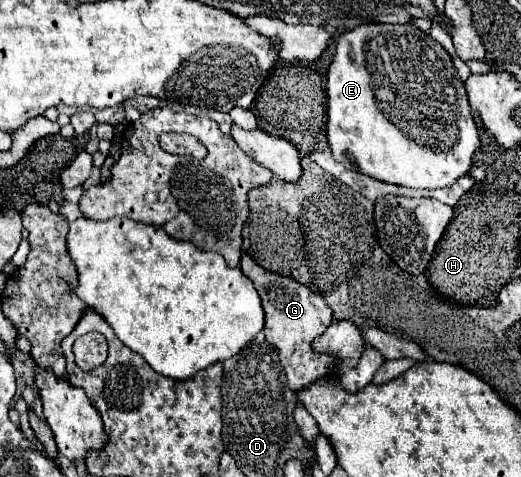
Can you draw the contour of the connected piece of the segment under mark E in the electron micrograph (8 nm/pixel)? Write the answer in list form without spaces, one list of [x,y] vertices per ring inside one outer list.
[[[364,23],[342,33],[336,41],[336,53],[328,67],[326,95],[326,133],[334,159],[352,171],[370,175],[384,183],[414,189],[448,187],[458,177],[468,173],[470,155],[474,155],[480,147],[466,89],[458,77],[450,53],[416,25]]]

